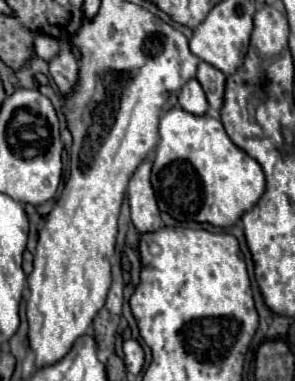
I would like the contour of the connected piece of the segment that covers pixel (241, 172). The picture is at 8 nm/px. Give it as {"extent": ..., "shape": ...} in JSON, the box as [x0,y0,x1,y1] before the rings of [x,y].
{"extent":[152,108,264,228],"shape":[[[172,108],[160,118],[160,142],[152,160],[152,188],[158,208],[178,222],[208,222],[212,226],[228,228],[240,220],[264,194],[262,166],[240,150],[226,134],[222,122],[210,114],[190,114],[182,108]]]}

